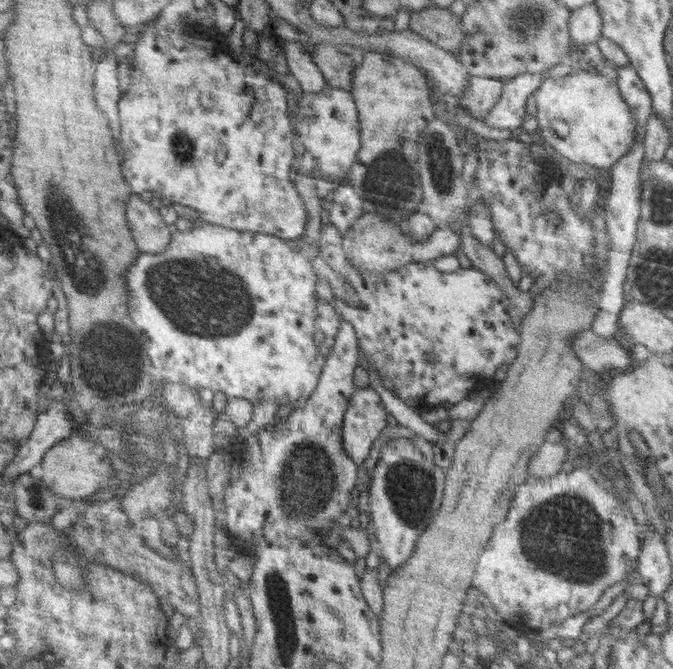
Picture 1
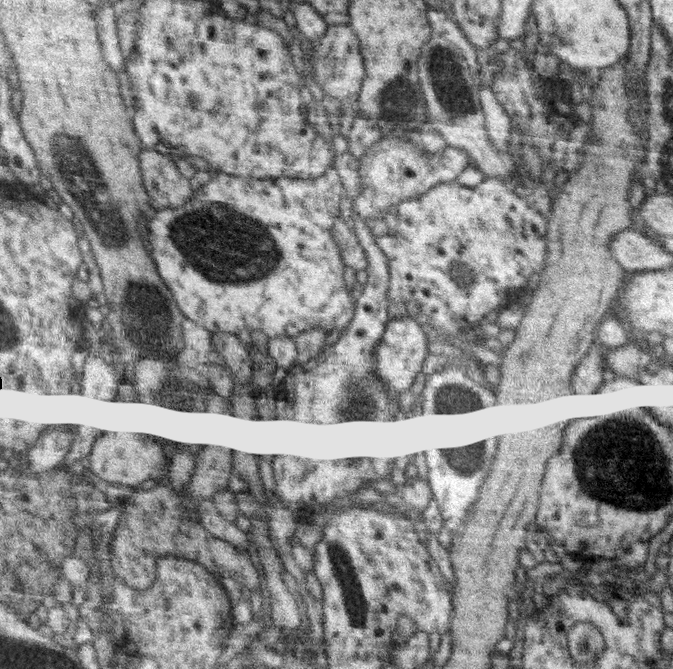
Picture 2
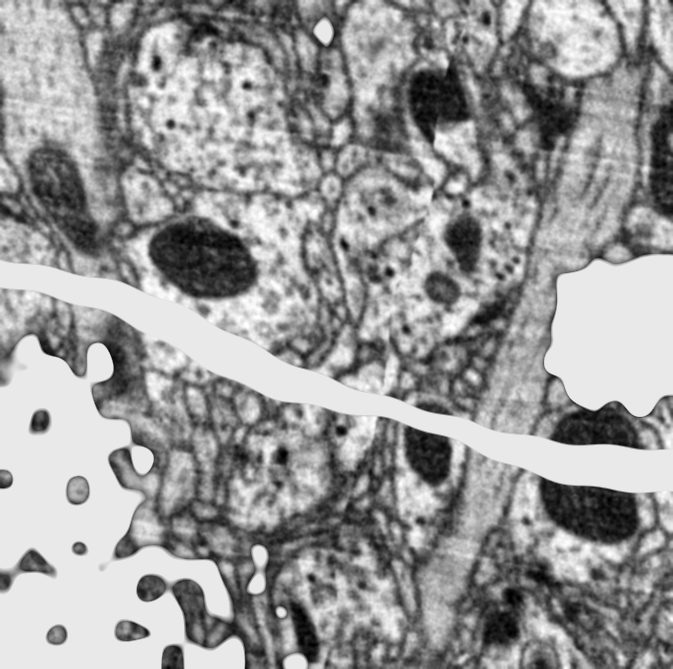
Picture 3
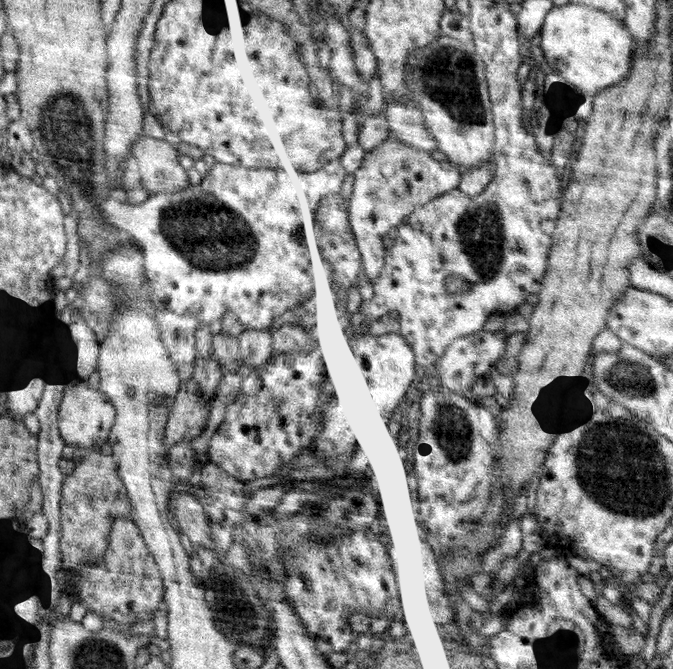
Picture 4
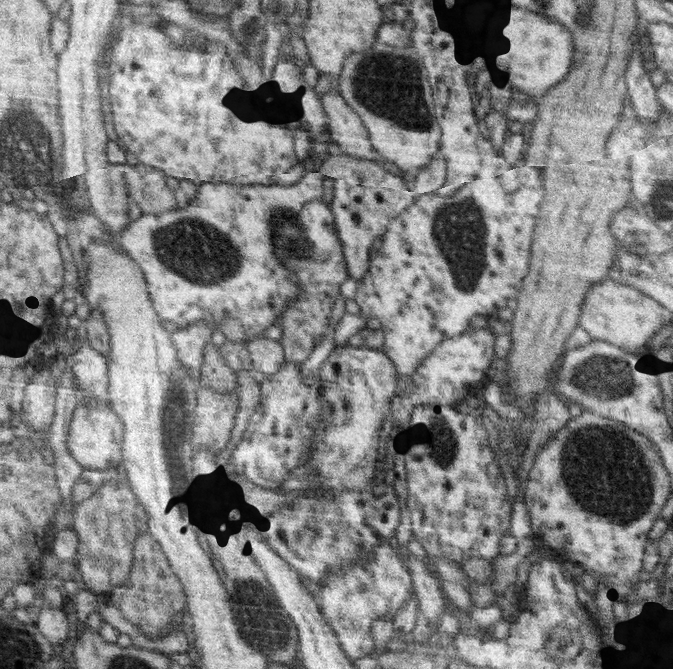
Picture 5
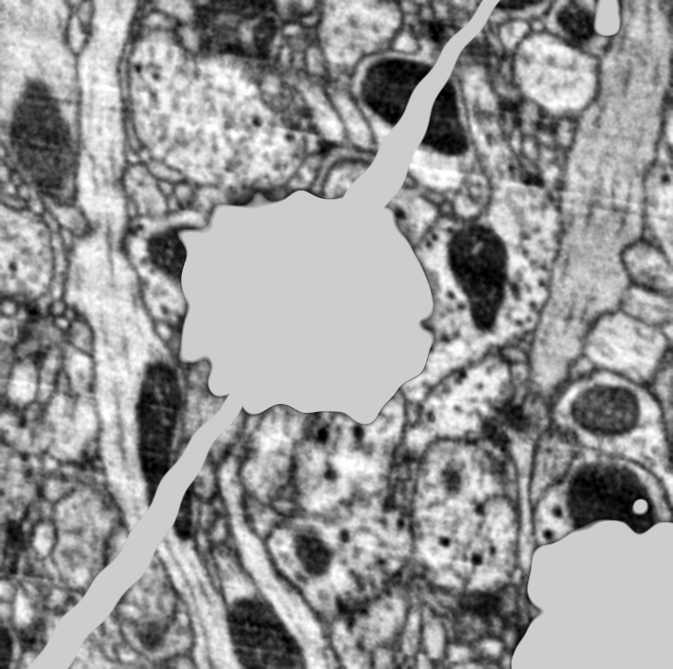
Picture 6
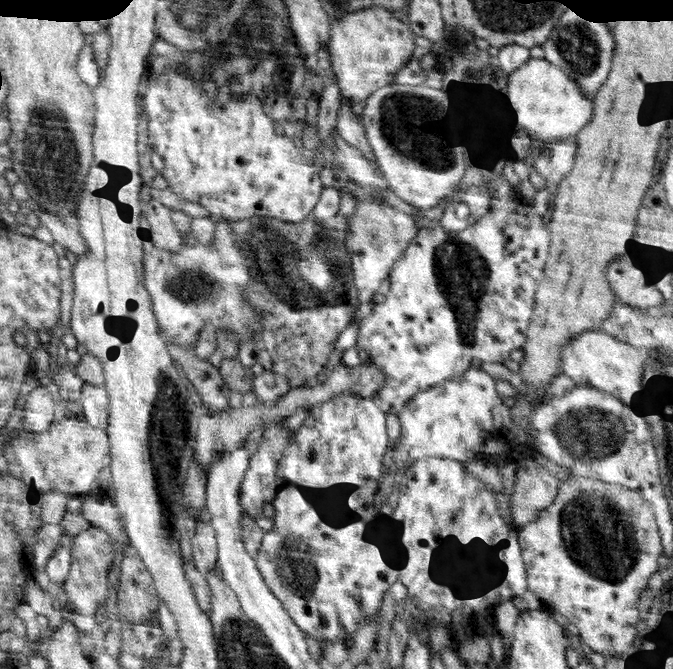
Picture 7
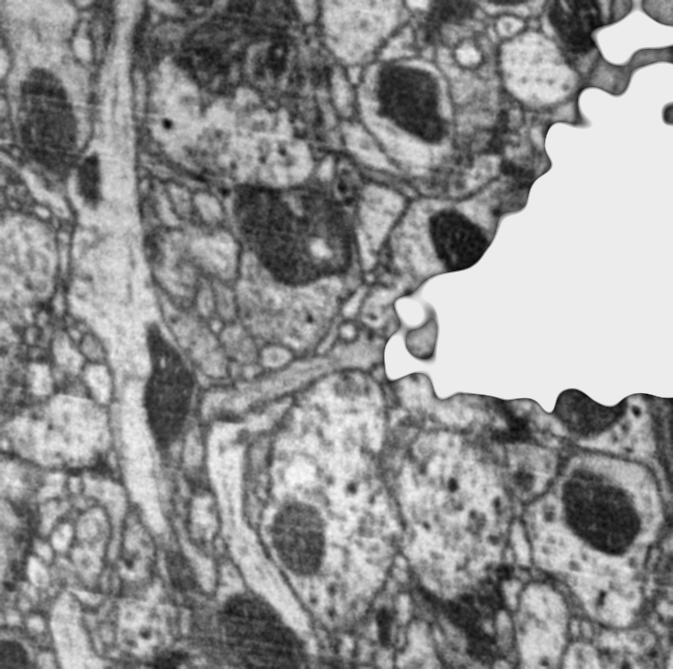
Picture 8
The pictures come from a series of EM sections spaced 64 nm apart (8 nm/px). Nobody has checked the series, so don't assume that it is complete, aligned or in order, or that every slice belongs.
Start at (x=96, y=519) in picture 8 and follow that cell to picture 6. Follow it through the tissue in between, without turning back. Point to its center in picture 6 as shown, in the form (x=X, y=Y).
(x=85, y=520)

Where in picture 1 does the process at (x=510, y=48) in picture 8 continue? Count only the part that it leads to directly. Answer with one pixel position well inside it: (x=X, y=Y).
(x=582, y=116)

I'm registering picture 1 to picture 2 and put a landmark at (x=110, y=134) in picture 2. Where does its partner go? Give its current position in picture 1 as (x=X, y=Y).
(x=97, y=175)

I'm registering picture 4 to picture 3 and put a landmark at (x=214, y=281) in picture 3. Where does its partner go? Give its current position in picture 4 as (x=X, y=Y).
(x=221, y=259)

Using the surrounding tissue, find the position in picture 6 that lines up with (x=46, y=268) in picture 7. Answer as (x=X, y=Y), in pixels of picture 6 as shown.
(x=37, y=240)

